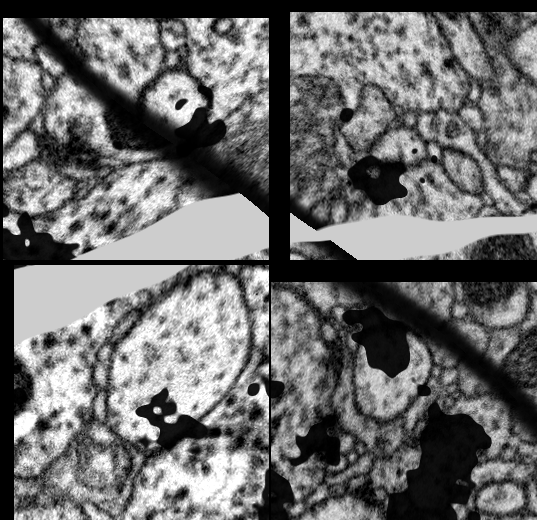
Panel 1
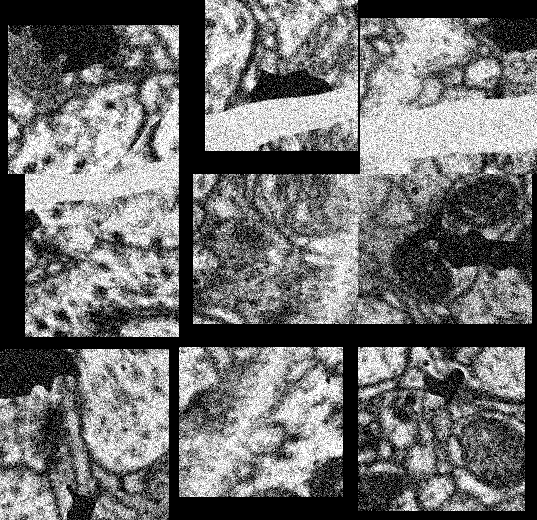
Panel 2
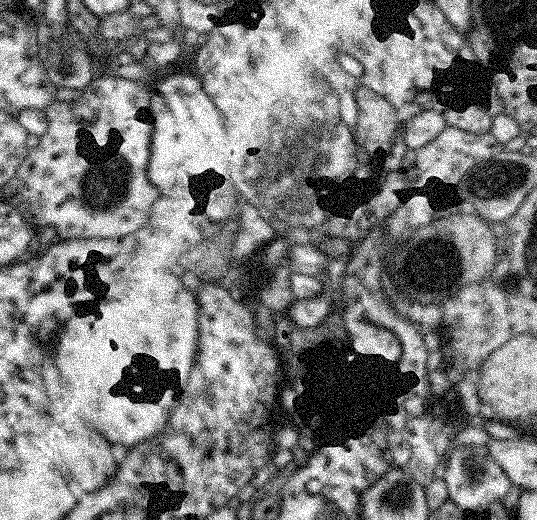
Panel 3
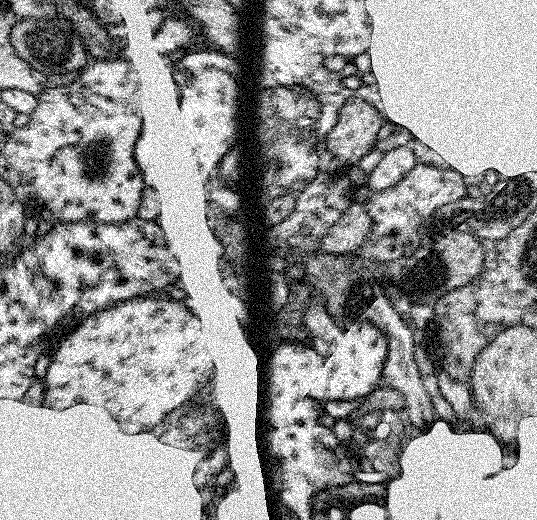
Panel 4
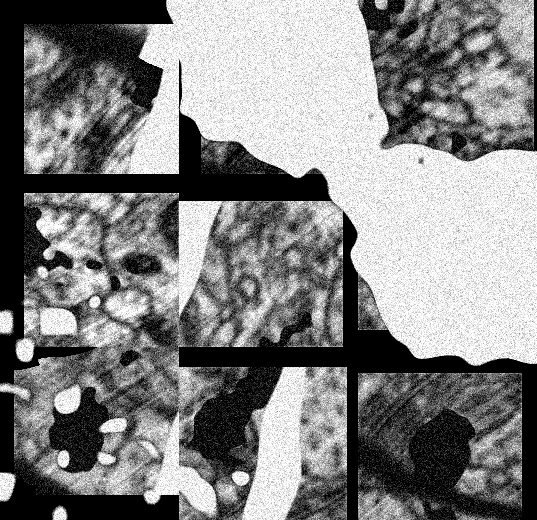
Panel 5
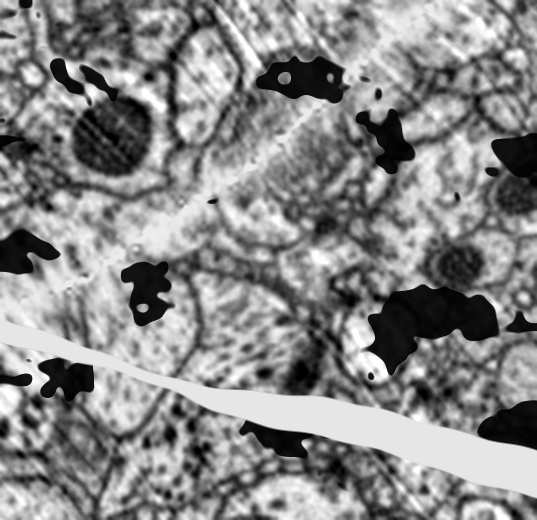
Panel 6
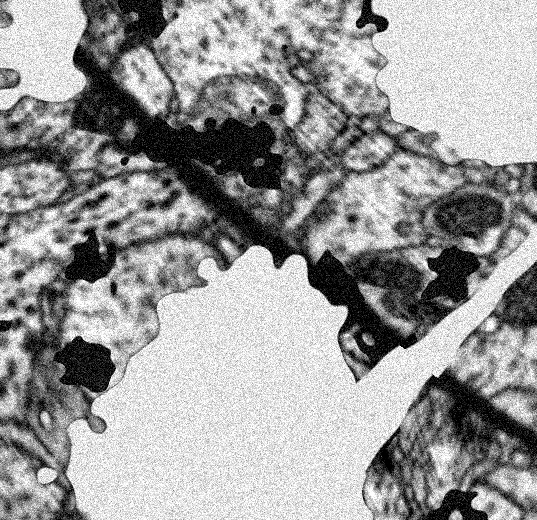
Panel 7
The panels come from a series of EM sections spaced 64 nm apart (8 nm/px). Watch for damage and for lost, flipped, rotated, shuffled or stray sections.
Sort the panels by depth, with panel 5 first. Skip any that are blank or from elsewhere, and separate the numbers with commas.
5, 2, 4, 3, 7, 6, 1

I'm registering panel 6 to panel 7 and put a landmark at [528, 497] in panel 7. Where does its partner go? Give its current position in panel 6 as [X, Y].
[522, 506]

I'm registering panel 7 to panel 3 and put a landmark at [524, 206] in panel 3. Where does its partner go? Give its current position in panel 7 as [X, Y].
[499, 243]

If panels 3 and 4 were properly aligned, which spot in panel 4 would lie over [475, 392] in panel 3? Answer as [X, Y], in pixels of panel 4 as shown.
[477, 406]

